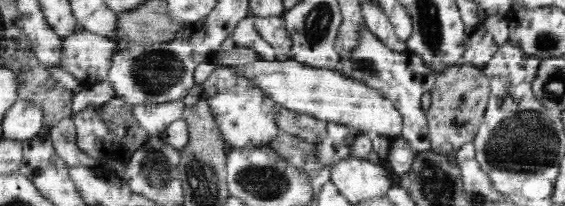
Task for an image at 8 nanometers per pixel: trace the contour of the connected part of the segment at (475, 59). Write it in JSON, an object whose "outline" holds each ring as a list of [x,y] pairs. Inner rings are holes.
{"outline":[[[476,27],[474,32],[467,36],[465,45],[465,56],[463,63],[472,67],[484,70],[488,67],[488,64],[492,61],[492,58],[497,54],[499,46],[496,45],[496,40],[491,33],[483,30],[483,28]]]}

